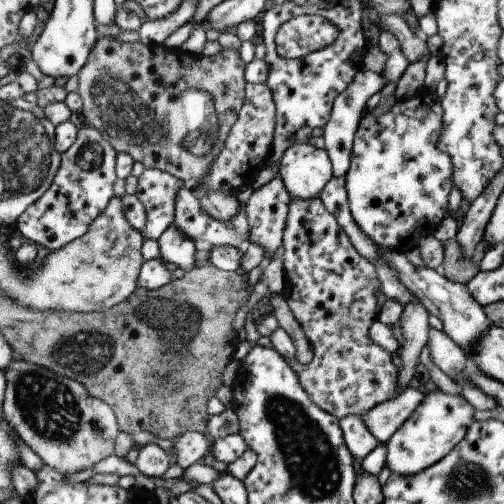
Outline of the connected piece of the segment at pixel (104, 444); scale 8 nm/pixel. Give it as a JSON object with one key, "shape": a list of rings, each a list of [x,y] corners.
{"shape":[[[20,357],[5,372],[5,418],[49,466],[67,476],[115,454],[115,440],[120,432],[118,416],[110,404],[92,397],[84,384]]]}

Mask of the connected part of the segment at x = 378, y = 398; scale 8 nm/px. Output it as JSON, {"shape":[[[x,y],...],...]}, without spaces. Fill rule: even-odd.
{"shape":[[[318,196],[309,200],[292,198],[282,247],[285,276],[283,294],[312,346],[311,362],[299,373],[295,372],[309,399],[340,419],[347,415],[361,416],[376,404],[395,398],[401,391],[397,385],[397,369],[391,362],[390,354],[369,338],[371,323],[376,320],[378,313],[375,294],[381,292],[373,264],[359,256],[346,232],[335,216],[327,212]]]}

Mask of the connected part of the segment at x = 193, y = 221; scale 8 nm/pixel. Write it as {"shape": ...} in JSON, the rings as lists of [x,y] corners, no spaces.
{"shape":[[[183,186],[177,194],[177,208],[174,224],[179,226],[183,234],[187,234],[193,241],[207,241],[214,246],[232,246],[233,248],[245,248],[251,240],[251,226],[249,226],[247,214],[247,202],[255,189],[245,186],[245,191],[240,195],[242,201],[241,212],[233,220],[219,221],[212,219],[203,208],[201,208],[200,197],[191,189],[191,186]]]}

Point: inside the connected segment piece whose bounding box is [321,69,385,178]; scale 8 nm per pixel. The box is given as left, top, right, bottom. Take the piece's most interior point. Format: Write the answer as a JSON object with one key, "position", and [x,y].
{"position":[337,133]}

